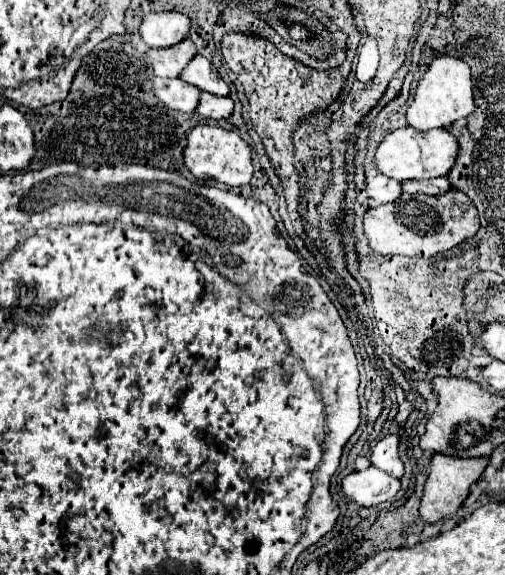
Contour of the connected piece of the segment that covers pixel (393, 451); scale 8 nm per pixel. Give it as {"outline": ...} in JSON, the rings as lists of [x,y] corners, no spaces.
{"outline":[[[389,434],[381,442],[377,442],[377,446],[371,454],[373,466],[385,470],[387,474],[391,474],[395,478],[401,478],[403,472],[405,472],[403,462],[399,458],[399,440],[401,438],[397,434]]]}

